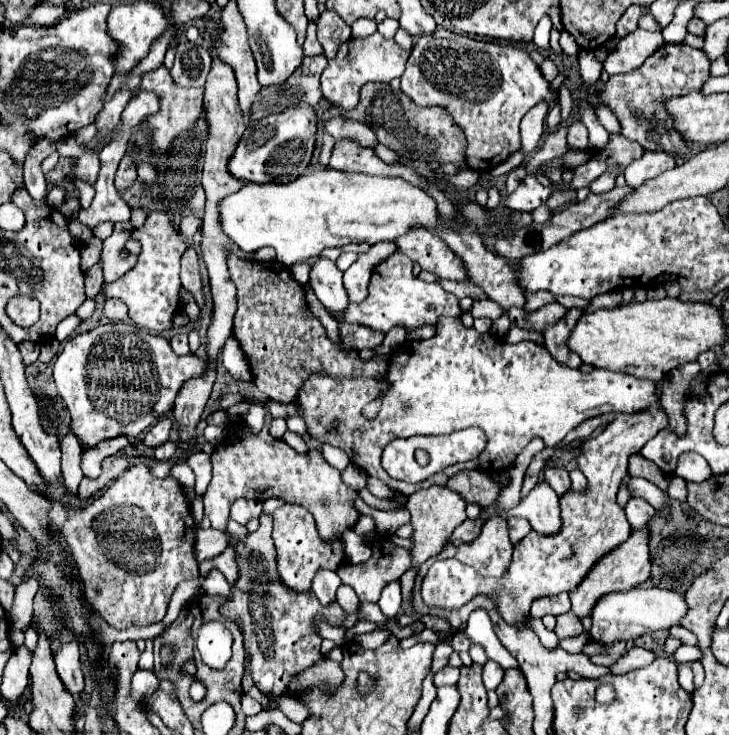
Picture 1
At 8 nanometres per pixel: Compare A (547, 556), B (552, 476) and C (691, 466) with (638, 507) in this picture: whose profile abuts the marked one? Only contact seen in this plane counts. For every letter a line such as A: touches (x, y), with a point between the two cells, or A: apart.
A: touches (627, 518)
B: apart
C: apart

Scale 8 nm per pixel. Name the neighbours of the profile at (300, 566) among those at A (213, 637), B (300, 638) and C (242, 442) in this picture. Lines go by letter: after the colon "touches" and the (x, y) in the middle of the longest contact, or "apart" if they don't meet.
A: apart
B: touches (276, 563)
C: touches (314, 521)

